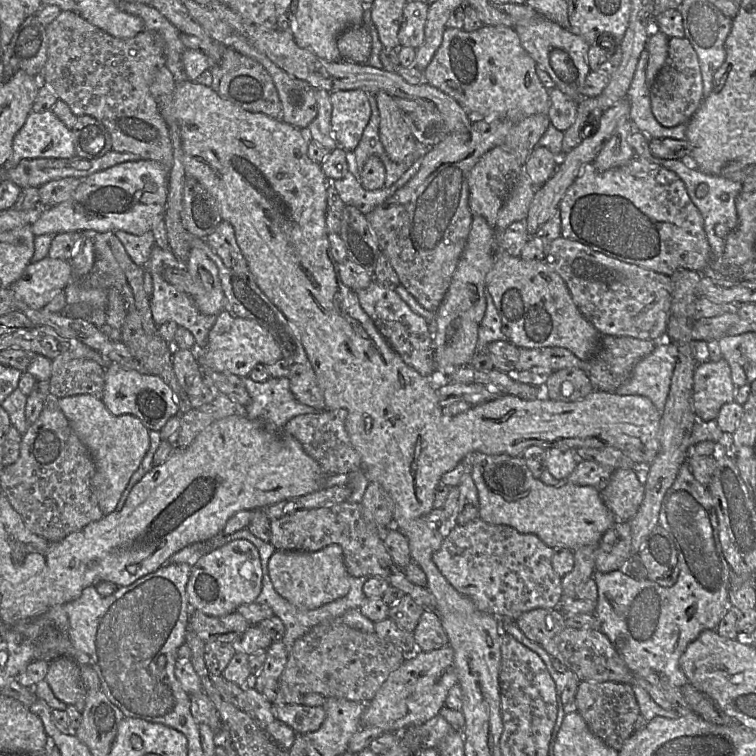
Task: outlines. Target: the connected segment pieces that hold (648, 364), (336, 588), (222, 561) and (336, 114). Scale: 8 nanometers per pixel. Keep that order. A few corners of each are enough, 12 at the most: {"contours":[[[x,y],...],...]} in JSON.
{"contours":[[[657,343],[615,393],[645,396],[663,413],[677,360]],[[276,550],[275,590],[301,609],[343,597],[343,550]],[[237,539],[192,568],[188,602],[210,616],[256,602],[258,549]],[[330,92],[334,138],[353,151],[371,116],[368,93]]]}

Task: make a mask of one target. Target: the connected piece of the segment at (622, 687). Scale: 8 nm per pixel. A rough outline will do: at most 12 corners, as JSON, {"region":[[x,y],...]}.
{"region":[[581,681],[577,711],[621,750],[640,709],[630,685]]}

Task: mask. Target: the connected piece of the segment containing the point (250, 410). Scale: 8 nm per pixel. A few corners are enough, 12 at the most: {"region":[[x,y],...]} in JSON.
{"region":[[242,377],[247,417],[280,432],[317,411],[294,397],[288,377]]}

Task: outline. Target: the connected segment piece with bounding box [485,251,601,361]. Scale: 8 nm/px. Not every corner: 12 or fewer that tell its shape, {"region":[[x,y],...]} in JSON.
{"region":[[497,251],[485,285],[518,348],[583,361],[601,334],[543,260]]}

